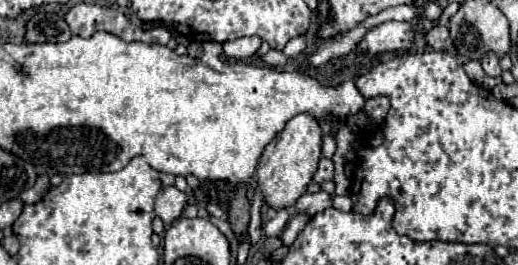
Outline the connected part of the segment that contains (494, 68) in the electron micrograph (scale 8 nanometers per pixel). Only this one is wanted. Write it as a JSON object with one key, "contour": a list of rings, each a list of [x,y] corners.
{"contour":[[[488,52],[488,54],[482,58],[482,68],[484,68],[484,72],[486,72],[488,76],[494,76],[494,78],[498,78],[498,76],[502,74],[502,68],[500,68],[500,64],[498,64],[498,56],[496,56],[494,52]]]}

